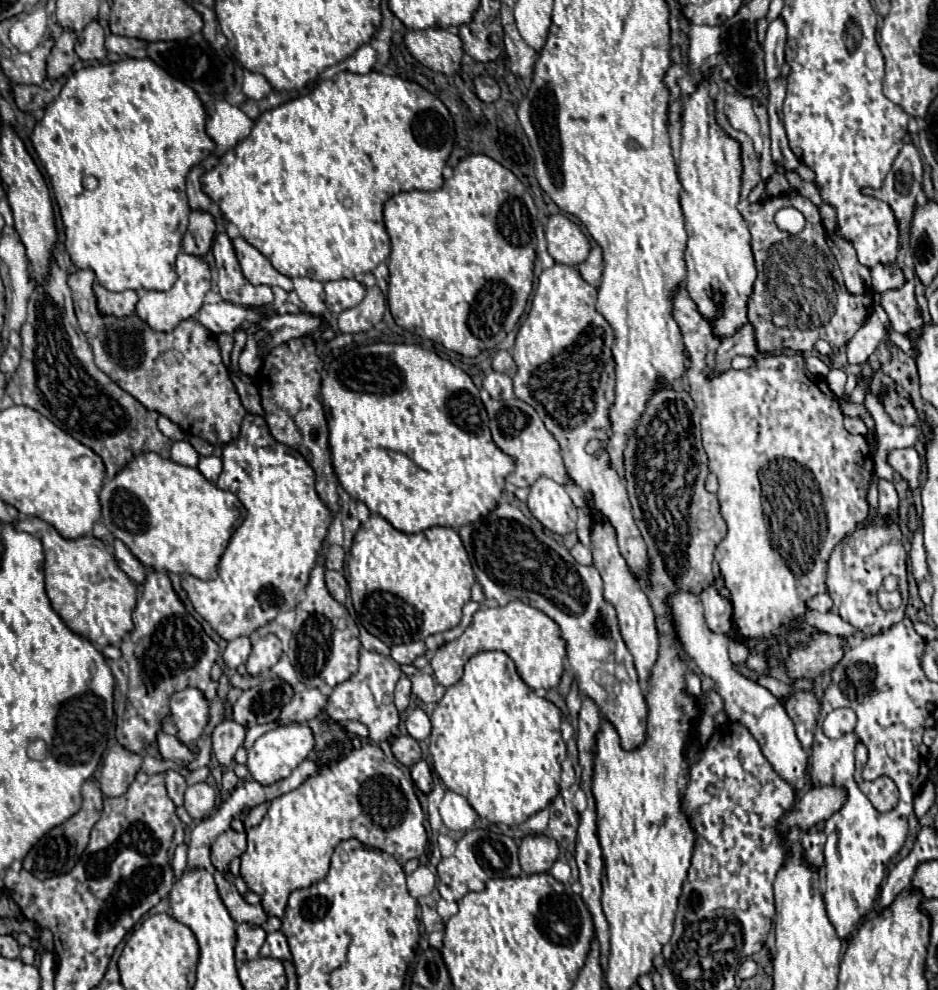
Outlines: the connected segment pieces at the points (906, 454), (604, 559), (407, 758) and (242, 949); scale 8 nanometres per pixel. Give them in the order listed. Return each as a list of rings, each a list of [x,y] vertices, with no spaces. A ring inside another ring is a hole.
[[[913,447],[889,451],[887,463],[893,467],[895,473],[899,473],[907,481],[907,485],[909,485],[911,491],[915,491],[919,487],[921,459],[919,459],[919,455],[917,455],[917,451]]]
[[[595,521],[593,531],[591,531],[591,549],[593,549],[593,567],[597,567],[597,571],[601,573],[601,579],[605,585],[603,597],[617,611],[619,633],[627,645],[629,653],[633,655],[639,681],[645,683],[645,681],[649,681],[651,669],[659,657],[659,633],[657,633],[655,611],[649,603],[645,591],[641,589],[639,581],[635,579],[635,575],[627,569],[627,563],[617,549],[617,541],[615,541],[615,533],[613,533],[611,525],[607,525],[603,521]]]
[[[399,735],[393,739],[391,743],[391,751],[395,755],[395,759],[399,763],[403,763],[405,767],[411,767],[415,761],[421,759],[421,749],[419,749],[419,743],[409,737],[409,735]]]
[[[241,923],[237,925],[237,945],[235,945],[235,959],[239,963],[257,959],[259,949],[265,941],[265,931],[253,923]]]

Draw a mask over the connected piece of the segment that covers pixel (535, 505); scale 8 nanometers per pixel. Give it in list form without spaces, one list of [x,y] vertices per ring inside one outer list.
[[[539,477],[531,485],[527,507],[533,517],[553,533],[565,535],[575,529],[577,507],[573,505],[567,491],[547,477]]]

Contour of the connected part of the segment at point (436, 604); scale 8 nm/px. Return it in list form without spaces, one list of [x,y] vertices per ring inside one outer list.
[[[371,515],[369,521],[359,527],[346,566],[349,594],[357,611],[357,619],[371,635],[379,637],[389,647],[399,643],[423,641],[429,635],[443,633],[459,625],[461,609],[471,599],[471,587],[475,583],[471,561],[455,529],[431,527],[427,533],[423,531],[407,535],[397,531],[381,515]]]

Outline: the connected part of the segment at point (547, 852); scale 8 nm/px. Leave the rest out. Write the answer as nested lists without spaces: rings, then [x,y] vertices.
[[[527,835],[519,845],[519,863],[525,873],[545,873],[559,855],[557,841],[547,835]]]

